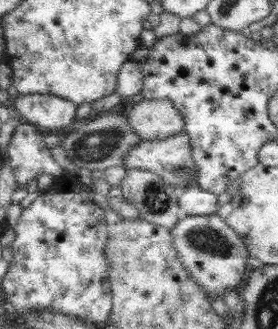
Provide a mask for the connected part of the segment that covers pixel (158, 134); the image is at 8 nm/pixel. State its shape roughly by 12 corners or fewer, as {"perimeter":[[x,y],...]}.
{"perimeter":[[143,98],[126,112],[149,141],[186,130],[170,99]]}

